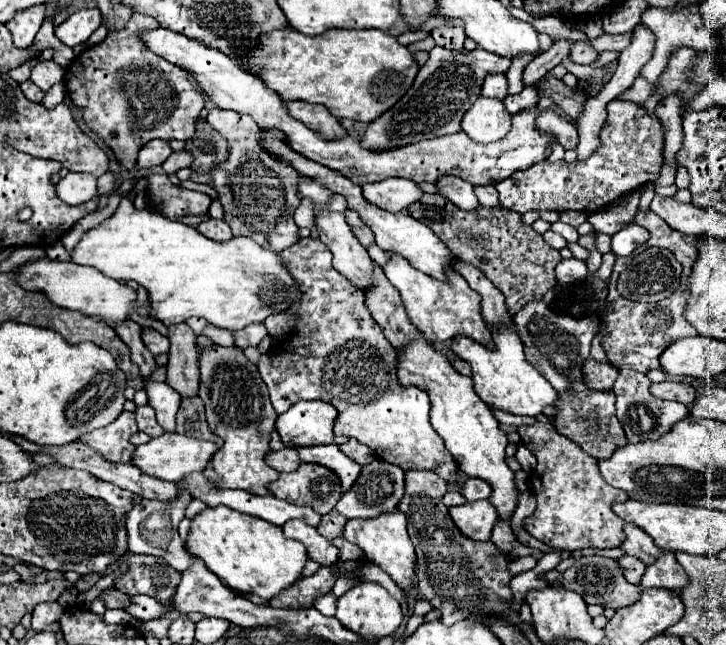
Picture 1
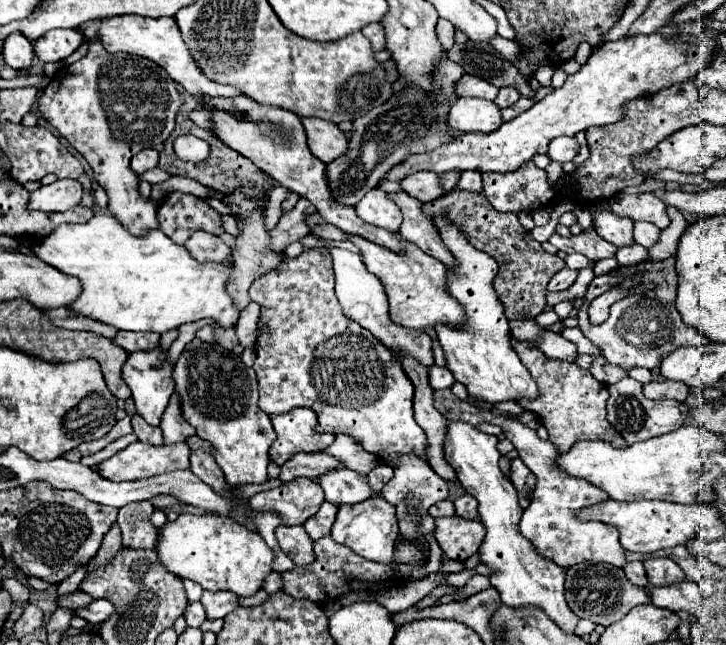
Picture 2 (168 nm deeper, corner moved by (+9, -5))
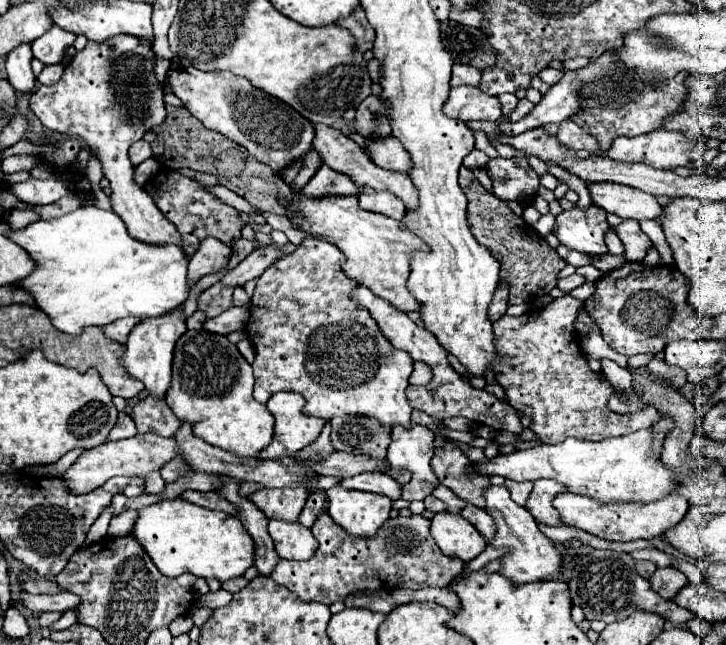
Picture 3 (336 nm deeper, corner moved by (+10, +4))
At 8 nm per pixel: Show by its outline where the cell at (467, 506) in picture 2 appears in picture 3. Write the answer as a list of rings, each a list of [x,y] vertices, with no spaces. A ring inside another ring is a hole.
[[[466,504],[466,508],[460,512],[460,516],[466,518],[468,522],[472,522],[486,540],[492,538],[492,516],[484,508],[478,508],[474,504]]]

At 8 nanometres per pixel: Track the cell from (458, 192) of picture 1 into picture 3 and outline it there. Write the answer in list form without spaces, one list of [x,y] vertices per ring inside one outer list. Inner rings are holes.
[[[394,136],[384,138],[384,142],[368,142],[368,150],[372,152],[374,162],[384,170],[408,174],[414,168],[410,154]]]

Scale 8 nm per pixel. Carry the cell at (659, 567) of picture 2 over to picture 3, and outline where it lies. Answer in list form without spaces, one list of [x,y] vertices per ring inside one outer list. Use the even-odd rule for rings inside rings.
[[[666,566],[666,568],[658,568],[654,572],[654,576],[650,578],[650,584],[652,588],[666,600],[672,598],[672,594],[676,594],[682,586],[688,584],[688,578],[686,574],[682,574],[680,570],[672,568],[672,566]]]

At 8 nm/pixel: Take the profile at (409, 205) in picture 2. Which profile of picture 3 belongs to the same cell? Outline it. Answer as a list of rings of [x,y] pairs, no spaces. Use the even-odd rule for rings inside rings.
[[[314,124],[314,130],[316,130],[314,150],[320,154],[322,162],[328,164],[328,166],[332,166],[334,170],[344,170],[344,174],[348,174],[350,178],[354,178],[354,182],[360,186],[360,192],[372,194],[372,192],[386,190],[386,192],[396,194],[406,204],[408,210],[416,210],[418,208],[418,190],[414,188],[414,184],[412,184],[412,180],[410,180],[408,174],[388,172],[388,170],[382,170],[380,166],[372,164],[370,158],[364,154],[364,150],[354,140],[350,140],[346,134],[342,134],[340,130],[336,130],[332,126]]]

